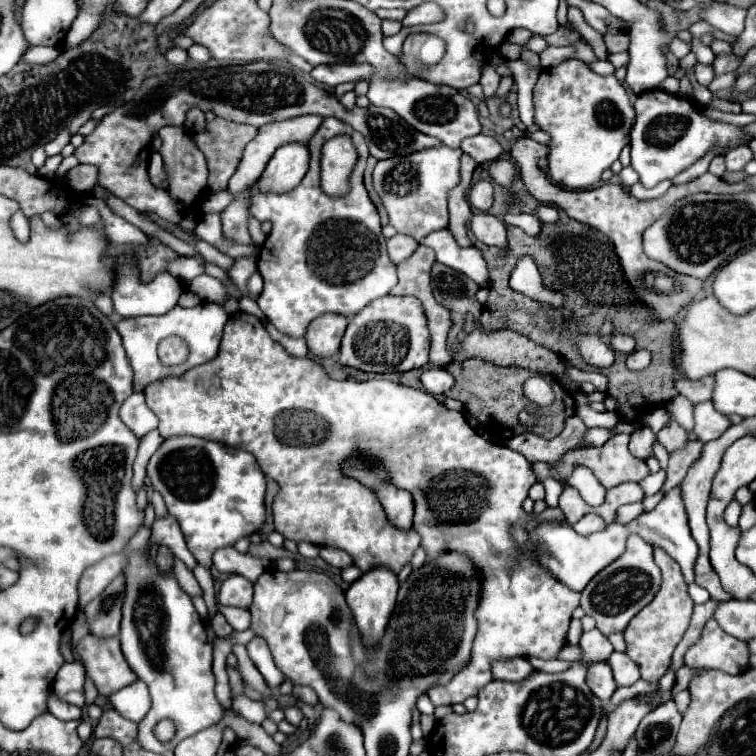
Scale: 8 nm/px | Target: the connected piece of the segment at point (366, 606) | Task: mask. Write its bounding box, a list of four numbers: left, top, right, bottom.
[346,566,398,648]

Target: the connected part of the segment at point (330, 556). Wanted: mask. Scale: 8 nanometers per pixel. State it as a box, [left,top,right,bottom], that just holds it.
[320,548,352,568]

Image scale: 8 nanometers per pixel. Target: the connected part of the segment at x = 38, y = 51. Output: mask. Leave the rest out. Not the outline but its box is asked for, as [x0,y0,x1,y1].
[22,46,58,64]

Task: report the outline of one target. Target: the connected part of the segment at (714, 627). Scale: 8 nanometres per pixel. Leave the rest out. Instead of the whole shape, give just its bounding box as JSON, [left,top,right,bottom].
[684,618,750,674]

